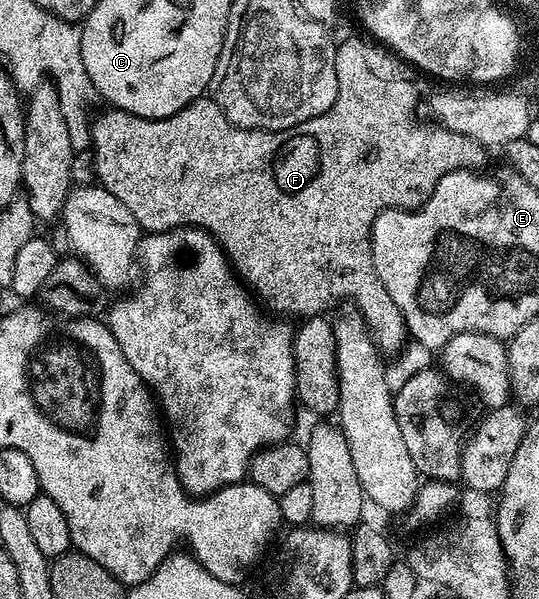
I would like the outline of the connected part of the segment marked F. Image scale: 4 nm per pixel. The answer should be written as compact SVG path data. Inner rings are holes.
M344 41L335 46L336 50L336 74L338 75L338 95L334 99L334 107L314 119L306 119L306 123L298 123L289 129L273 131L270 129L243 129L226 119L226 115L220 110L215 100L201 99L191 101L186 108L169 117L154 119L139 117L133 113L127 113L121 109L105 108L105 113L100 118L93 120L90 125L90 154L96 164L95 180L103 189L110 191L114 199L118 199L134 215L134 219L140 225L141 230L148 233L164 233L168 229L191 227L203 229L220 244L224 250L224 256L228 258L233 270L246 282L249 290L261 293L268 300L268 305L273 309L273 314L288 317L300 317L307 319L325 312L324 305L336 305L339 301L349 301L364 327L368 331L372 342L376 344L381 354L396 355L404 349L409 340L408 328L402 319L402 313L398 311L398 305L382 287L382 279L378 279L378 271L374 267L372 258L372 224L376 216L387 209L403 209L411 211L419 209L428 201L428 197L434 191L436 184L442 179L442 175L450 175L459 169L471 169L480 171L485 168L488 161L489 150L479 145L474 139L466 135L458 135L454 131L445 129L439 123L423 125L416 118L416 104L420 101L420 93L412 81L387 81L376 73L368 70L368 61L362 54L356 53L356 45L352 41Z

